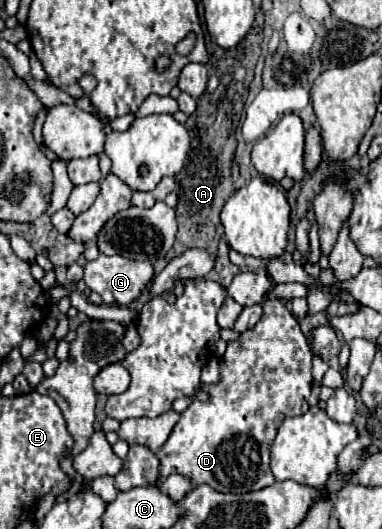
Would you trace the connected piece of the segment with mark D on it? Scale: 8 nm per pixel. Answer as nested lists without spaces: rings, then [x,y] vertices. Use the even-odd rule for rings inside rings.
[[[271,299],[263,305],[263,317],[251,329],[239,335],[239,339],[227,343],[227,351],[219,361],[219,383],[201,385],[197,389],[207,393],[207,401],[199,401],[197,393],[191,397],[191,405],[181,413],[169,439],[159,449],[161,477],[179,473],[189,477],[195,485],[211,485],[219,493],[251,493],[275,483],[269,469],[269,453],[273,437],[285,417],[303,413],[303,405],[311,393],[311,361],[313,353],[305,335],[299,329],[297,319],[291,315],[287,303]]]

